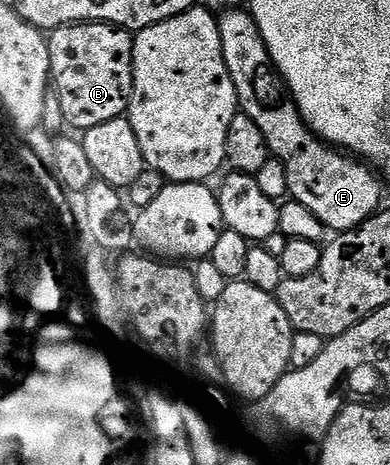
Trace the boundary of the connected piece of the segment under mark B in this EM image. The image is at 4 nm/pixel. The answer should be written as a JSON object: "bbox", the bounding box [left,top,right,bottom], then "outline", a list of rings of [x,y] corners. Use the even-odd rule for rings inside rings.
{"bbox":[47,22,133,129],"outline":[[[77,22],[53,30],[47,41],[52,66],[50,83],[57,91],[69,128],[87,129],[127,112],[132,97],[133,32],[111,22]]]}

